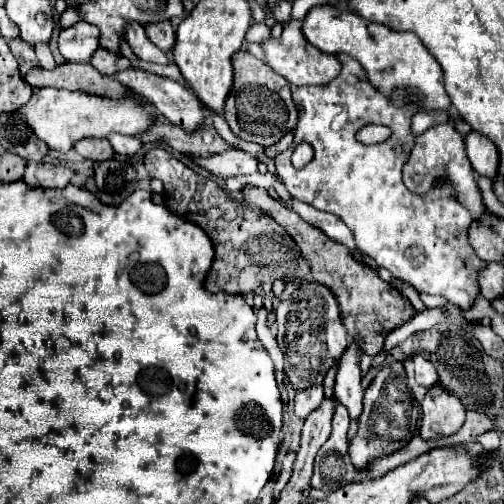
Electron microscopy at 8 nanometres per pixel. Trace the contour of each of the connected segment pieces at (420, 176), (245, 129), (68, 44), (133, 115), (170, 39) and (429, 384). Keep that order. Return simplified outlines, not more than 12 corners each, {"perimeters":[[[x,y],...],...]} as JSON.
{"perimeters":[[[451,122],[417,136],[403,182],[425,194],[437,180],[479,218],[463,136]],[[247,50],[233,54],[225,120],[277,144],[297,126],[289,82]],[[77,22],[59,34],[67,62],[91,60],[99,28]],[[41,88],[13,112],[51,150],[153,124],[147,100]],[[169,20],[145,24],[145,34],[163,52],[175,44]],[[417,354],[415,382],[431,390],[439,384],[439,374],[429,360]]]}

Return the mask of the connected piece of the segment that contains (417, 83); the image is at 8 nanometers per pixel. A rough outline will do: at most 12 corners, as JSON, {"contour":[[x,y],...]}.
{"contour":[[313,6],[303,36],[349,54],[397,106],[447,110],[437,60],[413,32]]}

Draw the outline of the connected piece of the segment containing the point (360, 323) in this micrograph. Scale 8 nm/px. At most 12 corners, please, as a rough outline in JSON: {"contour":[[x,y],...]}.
{"contour":[[255,186],[247,204],[287,230],[371,356],[417,314],[347,246]]}

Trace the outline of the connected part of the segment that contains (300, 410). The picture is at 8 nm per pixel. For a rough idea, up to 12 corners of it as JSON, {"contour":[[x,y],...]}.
{"contour":[[321,384],[299,390],[295,414],[305,418],[323,400]]}

